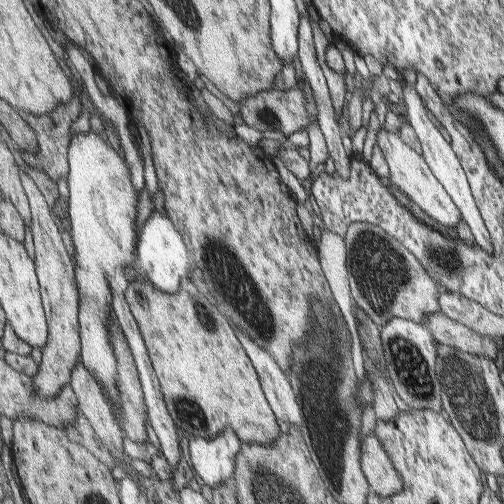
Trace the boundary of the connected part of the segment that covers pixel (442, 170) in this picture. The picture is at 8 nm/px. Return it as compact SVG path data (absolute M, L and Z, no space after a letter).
M403 82L401 88L403 88L401 100L403 100L403 106L405 106L406 112L404 121L411 125L415 136L417 136L417 140L419 140L421 155L423 160L425 160L425 164L427 164L431 174L435 176L437 182L443 187L443 190L445 190L449 198L453 201L453 204L457 207L457 210L459 210L461 218L463 218L473 235L474 244L477 244L483 252L491 254L492 246L489 233L483 224L477 206L475 206L465 172L463 172L463 168L461 168L460 162L457 160L457 156L455 156L450 143L445 141L445 138L441 136L437 128L427 118L427 110L425 110L421 99L417 96L413 85Z

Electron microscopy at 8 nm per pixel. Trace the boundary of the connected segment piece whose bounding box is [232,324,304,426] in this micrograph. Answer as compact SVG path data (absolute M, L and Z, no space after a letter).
M235 324L232 327L236 329L237 336L240 337L240 342L245 346L249 359L256 366L262 388L276 418L286 423L287 426L302 425L304 415L289 380L289 373L284 372L278 366L275 358L257 342L254 342L249 334L239 330Z

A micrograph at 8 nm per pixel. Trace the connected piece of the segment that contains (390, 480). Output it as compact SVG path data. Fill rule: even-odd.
M367 431L363 433L363 438L360 440L360 470L370 492L378 496L389 497L404 488L403 480L397 472L396 463L389 458L389 454L382 447L381 441L375 434Z

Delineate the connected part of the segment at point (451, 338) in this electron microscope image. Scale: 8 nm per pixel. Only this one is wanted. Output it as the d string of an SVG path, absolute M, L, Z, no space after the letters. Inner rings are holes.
M441 312L426 315L422 323L429 332L432 332L436 343L442 346L452 345L454 348L459 348L461 352L472 353L474 356L497 356L498 347L495 344L495 338L479 336L471 328L449 320Z

